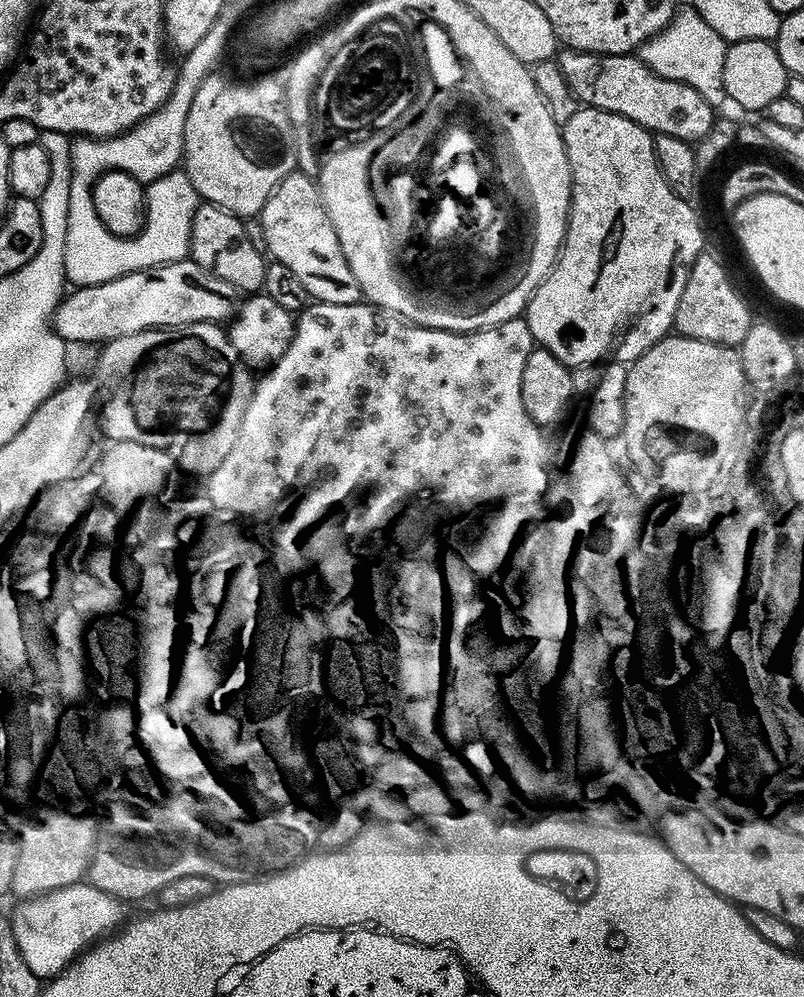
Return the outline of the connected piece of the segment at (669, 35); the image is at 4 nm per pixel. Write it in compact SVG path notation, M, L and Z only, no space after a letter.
M685 6L677 11L663 31L640 45L638 55L640 60L660 77L694 86L713 108L720 108L720 105L726 104L728 100L725 82L722 81L727 45L720 34L717 34L693 7Z

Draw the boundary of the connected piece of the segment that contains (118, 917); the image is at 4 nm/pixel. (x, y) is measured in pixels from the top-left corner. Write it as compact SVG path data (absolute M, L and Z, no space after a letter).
M87 882L71 884L41 896L24 898L10 915L10 935L19 956L41 981L59 976L81 954L125 923L125 901Z

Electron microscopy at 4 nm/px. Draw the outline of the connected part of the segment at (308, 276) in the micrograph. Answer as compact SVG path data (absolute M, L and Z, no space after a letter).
M297 170L291 172L270 194L258 217L265 232L267 255L282 262L306 286L309 297L321 304L359 304L362 293L354 270L342 254L338 234L320 199L317 181Z

